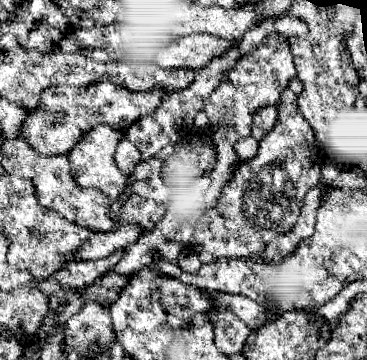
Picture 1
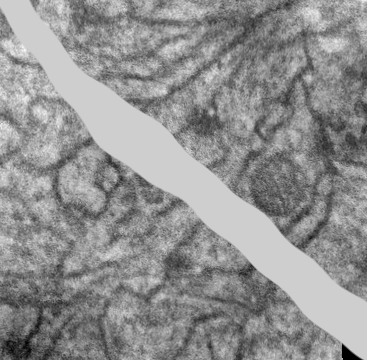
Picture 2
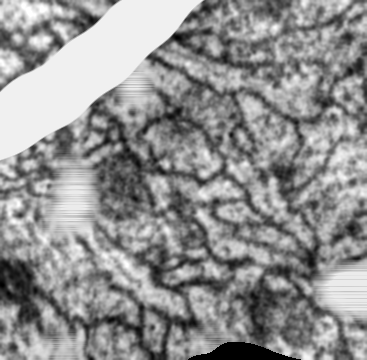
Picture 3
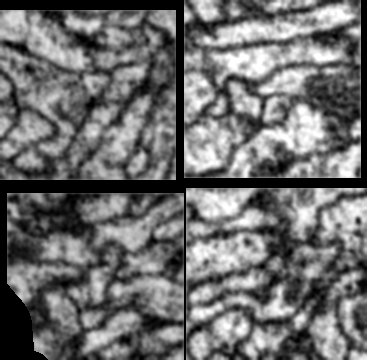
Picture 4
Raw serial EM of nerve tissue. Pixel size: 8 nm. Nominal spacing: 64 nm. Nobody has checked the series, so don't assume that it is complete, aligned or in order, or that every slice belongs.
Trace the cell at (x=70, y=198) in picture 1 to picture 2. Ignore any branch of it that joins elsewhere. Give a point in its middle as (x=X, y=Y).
(x=37, y=189)

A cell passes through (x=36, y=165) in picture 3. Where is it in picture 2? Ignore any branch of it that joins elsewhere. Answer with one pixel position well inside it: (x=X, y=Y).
(x=361, y=155)

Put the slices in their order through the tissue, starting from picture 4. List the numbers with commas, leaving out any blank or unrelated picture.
4, 3, 2, 1

